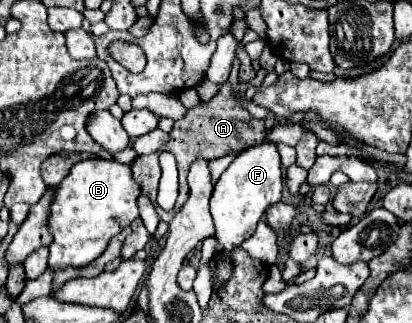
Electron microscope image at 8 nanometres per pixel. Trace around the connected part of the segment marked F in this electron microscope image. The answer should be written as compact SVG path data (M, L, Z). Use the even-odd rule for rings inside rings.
M264 142L250 150L240 152L234 162L222 172L218 184L214 186L210 198L210 214L214 218L214 238L216 248L212 260L216 262L214 278L216 286L228 282L232 274L232 250L236 250L246 238L250 238L256 230L258 220L270 204L280 202L282 198L282 170L280 170L280 154L274 142Z

